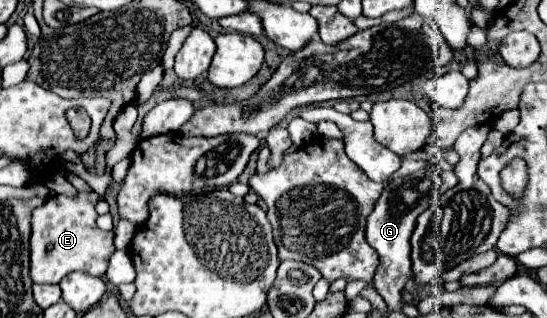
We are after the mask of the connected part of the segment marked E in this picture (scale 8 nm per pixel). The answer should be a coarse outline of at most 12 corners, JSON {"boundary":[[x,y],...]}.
{"boundary":[[54,195],[32,213],[30,277],[102,277],[114,231],[98,195]]}

